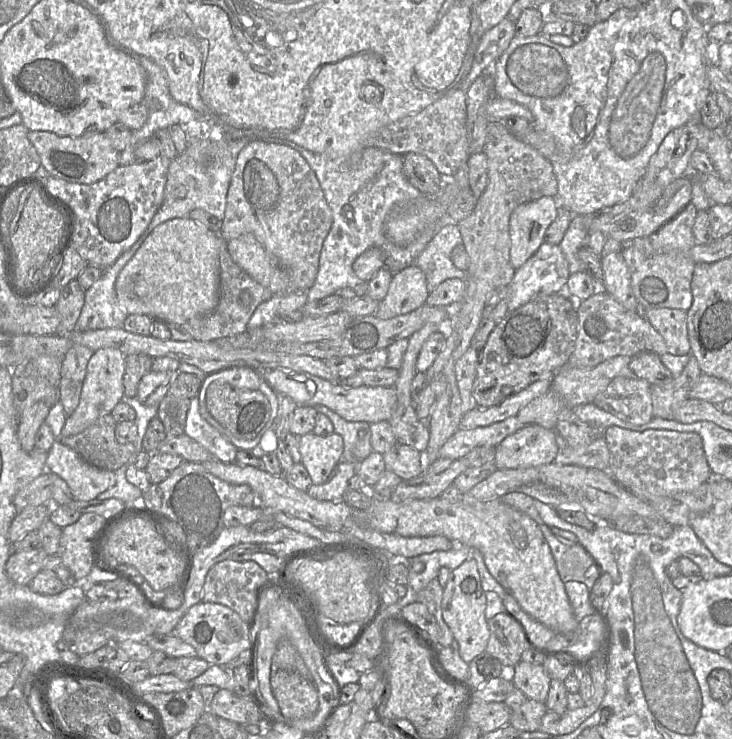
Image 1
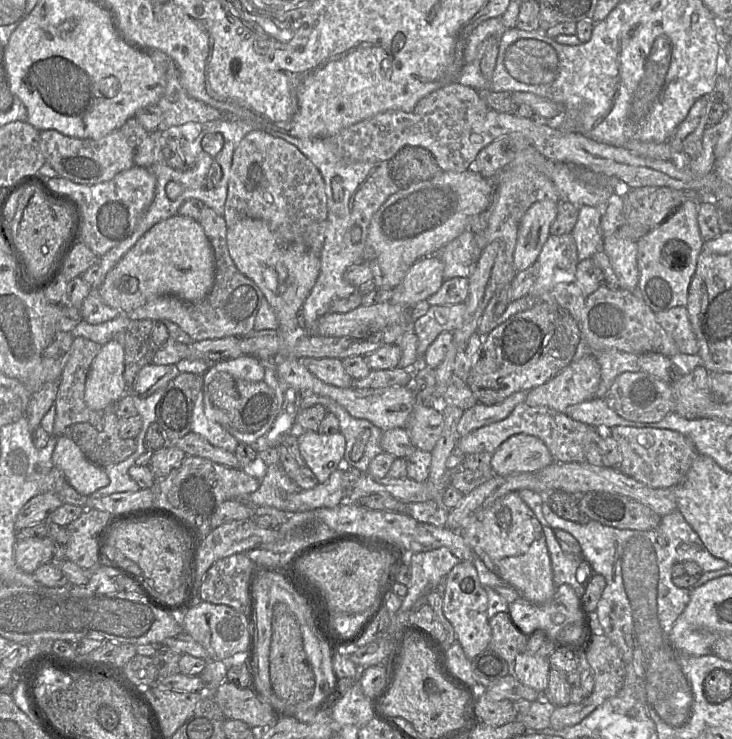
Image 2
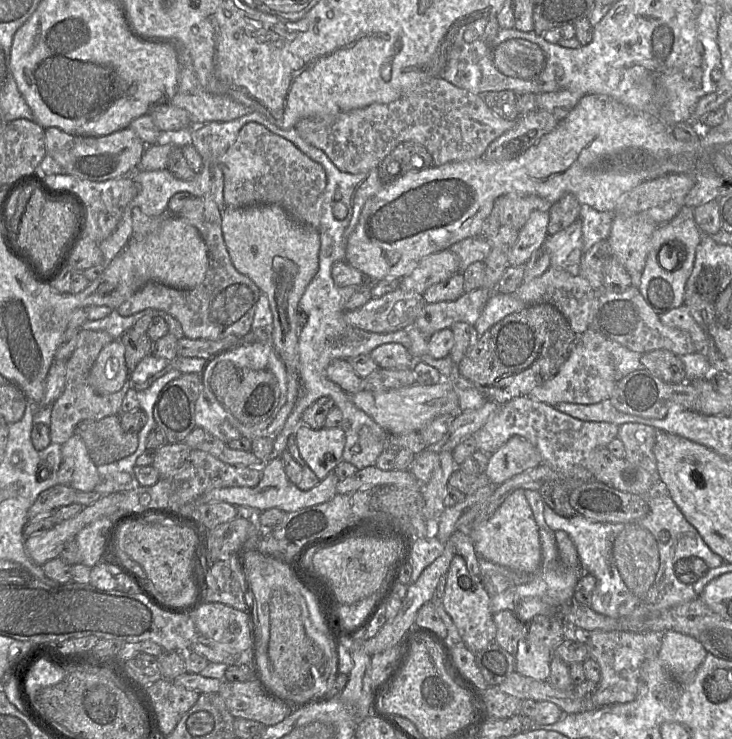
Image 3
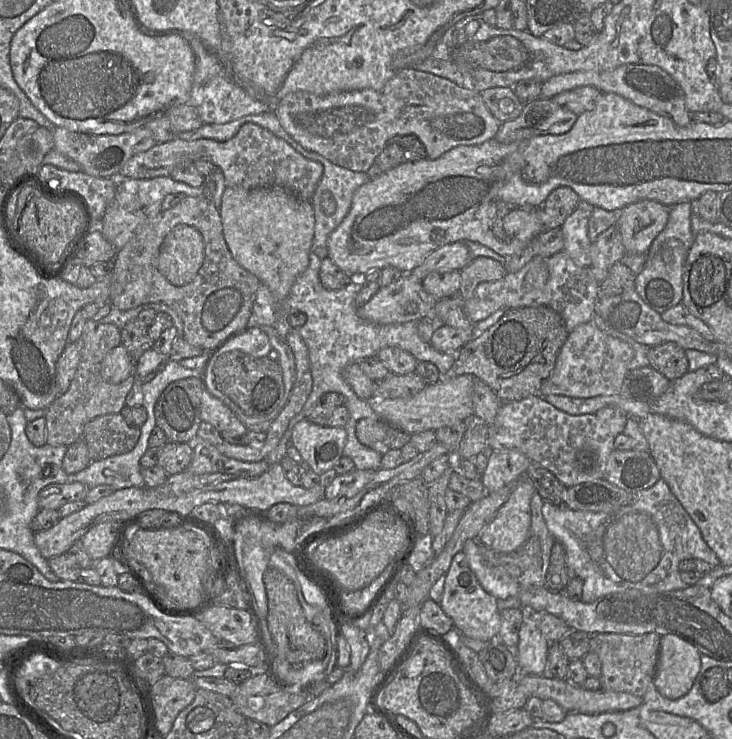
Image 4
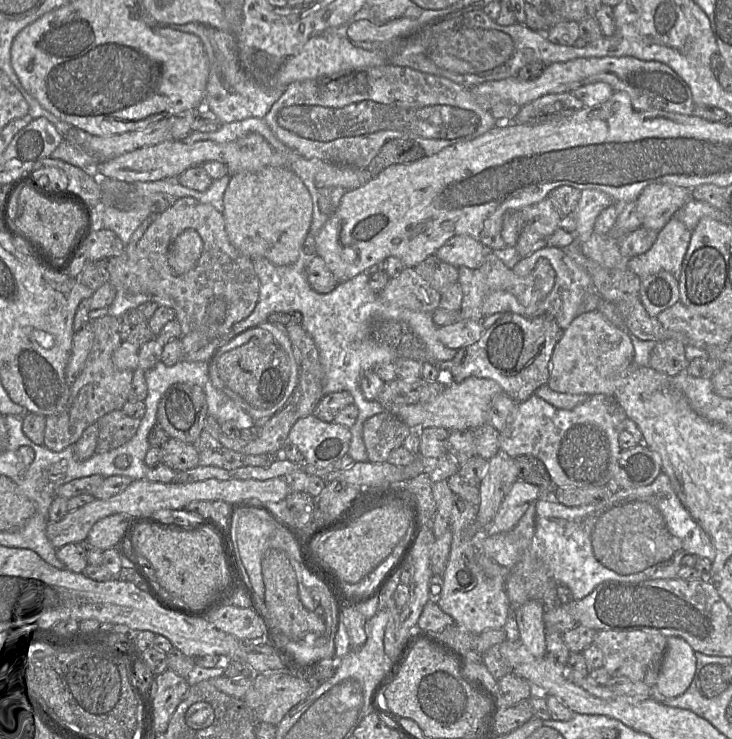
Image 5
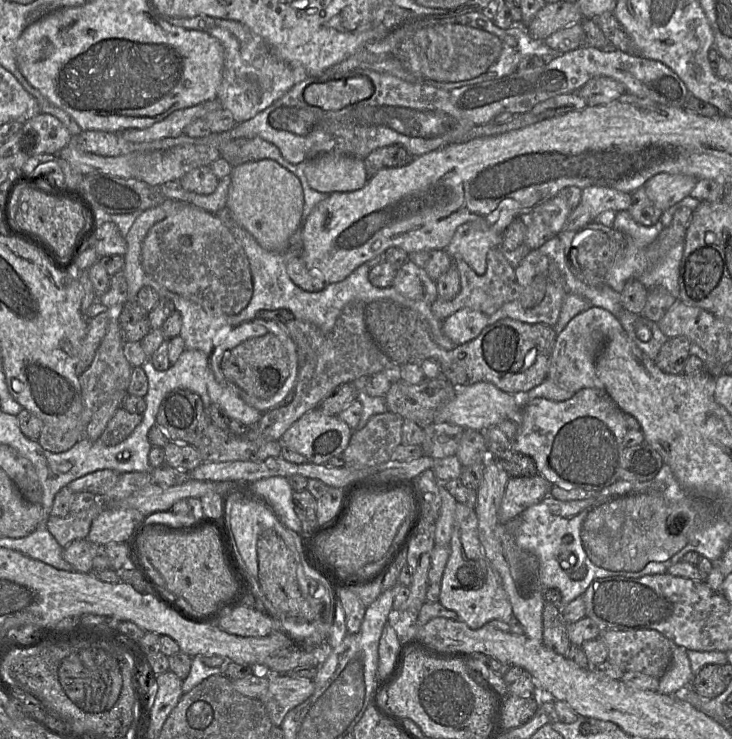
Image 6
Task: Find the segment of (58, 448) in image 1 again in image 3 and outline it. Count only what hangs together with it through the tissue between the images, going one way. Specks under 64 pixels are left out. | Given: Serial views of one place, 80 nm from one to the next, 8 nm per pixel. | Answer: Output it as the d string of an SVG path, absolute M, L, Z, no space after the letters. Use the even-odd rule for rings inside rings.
M74 434L61 445L62 461L73 469L70 485L77 491L91 492L101 481L97 466L89 457L82 438Z

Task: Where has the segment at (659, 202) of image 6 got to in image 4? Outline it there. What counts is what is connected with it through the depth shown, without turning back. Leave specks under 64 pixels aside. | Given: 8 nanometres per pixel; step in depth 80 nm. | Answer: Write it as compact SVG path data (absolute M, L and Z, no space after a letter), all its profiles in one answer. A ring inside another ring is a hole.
M641 200L619 211L616 226L619 228L626 253L646 254L655 238L665 228L669 218L669 208L657 201Z

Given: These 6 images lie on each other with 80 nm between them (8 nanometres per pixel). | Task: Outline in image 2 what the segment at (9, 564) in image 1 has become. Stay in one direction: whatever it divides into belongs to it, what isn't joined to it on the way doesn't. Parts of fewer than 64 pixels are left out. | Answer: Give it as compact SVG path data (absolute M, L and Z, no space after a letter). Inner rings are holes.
M47 536L17 540L14 546L15 563L28 574L33 574L39 566L51 562L53 557L53 544Z

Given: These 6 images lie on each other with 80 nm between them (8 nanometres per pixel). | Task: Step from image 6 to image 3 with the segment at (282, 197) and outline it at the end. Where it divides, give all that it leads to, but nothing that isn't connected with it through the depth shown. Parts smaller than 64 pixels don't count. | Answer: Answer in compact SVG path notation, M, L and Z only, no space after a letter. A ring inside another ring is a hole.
M254 205L244 208L225 207L222 211L224 241L234 267L248 276L267 295L273 316L271 345L290 371L297 371L299 365L299 328L297 320L298 303L307 286L319 270L319 231L311 226L294 221L286 211L277 205Z

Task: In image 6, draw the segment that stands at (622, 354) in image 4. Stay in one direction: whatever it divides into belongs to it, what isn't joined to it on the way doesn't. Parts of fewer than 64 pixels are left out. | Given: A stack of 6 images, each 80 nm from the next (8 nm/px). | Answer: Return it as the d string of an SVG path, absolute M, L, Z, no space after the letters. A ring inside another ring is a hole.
M590 307L573 317L557 335L550 358L548 377L557 386L570 391L603 388L596 374L596 360L606 342L614 335L626 333L618 318L603 308Z

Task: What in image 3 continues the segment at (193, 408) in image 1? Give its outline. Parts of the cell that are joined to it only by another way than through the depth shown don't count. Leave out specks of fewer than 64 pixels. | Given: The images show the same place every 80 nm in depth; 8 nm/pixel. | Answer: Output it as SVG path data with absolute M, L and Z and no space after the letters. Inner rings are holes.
M200 383L200 394L195 404L195 424L211 435L228 443L241 438L241 433L226 418L226 411L219 402L211 402Z

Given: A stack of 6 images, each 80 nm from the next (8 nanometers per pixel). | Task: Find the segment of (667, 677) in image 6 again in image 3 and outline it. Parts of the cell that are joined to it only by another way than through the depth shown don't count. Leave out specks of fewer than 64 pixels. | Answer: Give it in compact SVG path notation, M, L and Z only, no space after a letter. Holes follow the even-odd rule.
M668 630L662 634L658 657L676 680L689 681L707 653L695 638Z

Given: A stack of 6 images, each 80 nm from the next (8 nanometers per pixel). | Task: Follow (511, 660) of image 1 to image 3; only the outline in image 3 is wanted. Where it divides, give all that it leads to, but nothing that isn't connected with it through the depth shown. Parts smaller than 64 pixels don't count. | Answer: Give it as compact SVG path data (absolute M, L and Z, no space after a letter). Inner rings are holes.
M510 610L494 613L493 621L496 625L495 642L514 655L518 642L527 635L527 624L520 621Z

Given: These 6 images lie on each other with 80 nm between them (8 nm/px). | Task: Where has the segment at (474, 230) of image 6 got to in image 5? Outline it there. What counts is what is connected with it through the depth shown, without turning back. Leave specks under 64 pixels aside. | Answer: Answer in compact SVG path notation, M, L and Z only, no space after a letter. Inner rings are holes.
M456 235L445 242L435 253L443 262L458 268L478 269L492 249L468 235Z

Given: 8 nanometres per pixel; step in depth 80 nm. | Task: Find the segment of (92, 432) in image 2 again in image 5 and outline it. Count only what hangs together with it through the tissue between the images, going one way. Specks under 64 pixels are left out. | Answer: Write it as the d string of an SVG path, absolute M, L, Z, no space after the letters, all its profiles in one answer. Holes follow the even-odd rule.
M114 410L96 423L99 435L95 453L105 453L130 441L137 432L140 420L127 416L122 410Z

